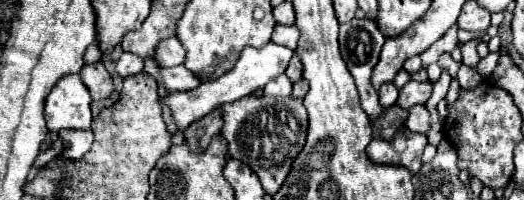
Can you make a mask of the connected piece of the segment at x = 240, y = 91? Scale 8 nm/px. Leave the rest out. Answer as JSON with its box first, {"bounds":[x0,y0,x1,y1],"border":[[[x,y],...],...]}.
{"bounds":[163,42,295,130],"border":[[[269,42],[263,48],[245,48],[241,52],[241,58],[237,60],[237,64],[229,72],[225,72],[221,78],[217,78],[213,82],[203,82],[193,90],[171,92],[163,98],[163,104],[171,110],[175,126],[179,130],[185,130],[191,122],[201,120],[213,108],[217,108],[221,104],[227,104],[227,102],[235,102],[243,96],[249,96],[255,90],[261,90],[269,80],[273,80],[273,78],[277,78],[279,74],[285,72],[285,68],[287,68],[289,60],[293,58],[293,54],[295,52],[291,48],[285,48],[285,46],[279,46],[279,44],[273,44],[273,42]]]}

